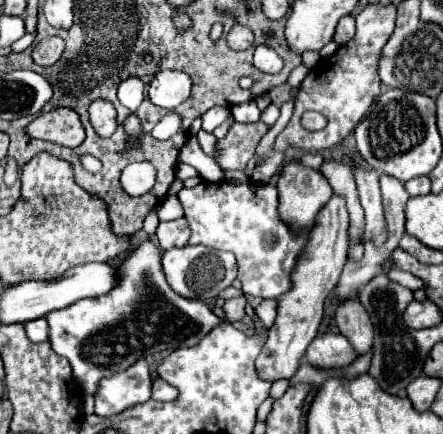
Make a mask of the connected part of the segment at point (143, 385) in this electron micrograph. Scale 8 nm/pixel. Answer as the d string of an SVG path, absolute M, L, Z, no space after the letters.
M140 359L124 373L102 379L96 393L96 415L112 417L120 411L148 401L152 395L152 379L148 363Z

